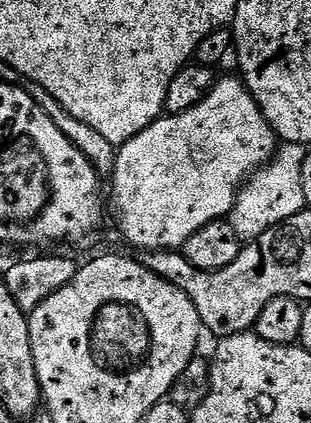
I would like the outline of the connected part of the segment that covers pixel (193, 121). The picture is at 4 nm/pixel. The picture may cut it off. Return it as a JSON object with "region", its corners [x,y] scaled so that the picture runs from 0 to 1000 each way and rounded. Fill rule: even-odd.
{"region":[[[733,180],[723,189],[720,182],[698,187],[695,196],[685,199],[675,215],[662,222],[662,232],[650,232],[650,241],[637,241],[611,260],[531,270],[514,281],[492,284],[482,298],[469,298],[469,307],[431,317],[431,326],[418,326],[402,340],[383,343],[373,362],[373,390],[354,418],[354,433],[360,433],[354,482],[357,489],[360,482],[373,489],[373,520],[386,527],[389,553],[431,584],[450,586],[447,591],[492,596],[495,591],[534,591],[537,586],[588,589],[598,563],[611,563],[611,553],[637,553],[637,544],[650,544],[650,534],[662,534],[675,525],[743,513],[746,489],[759,485],[759,470],[775,444],[785,442],[785,428],[887,366],[894,357],[894,324],[884,307],[868,298],[868,288],[855,288],[830,241],[804,222],[797,206],[785,201],[781,187],[749,180]]]}

